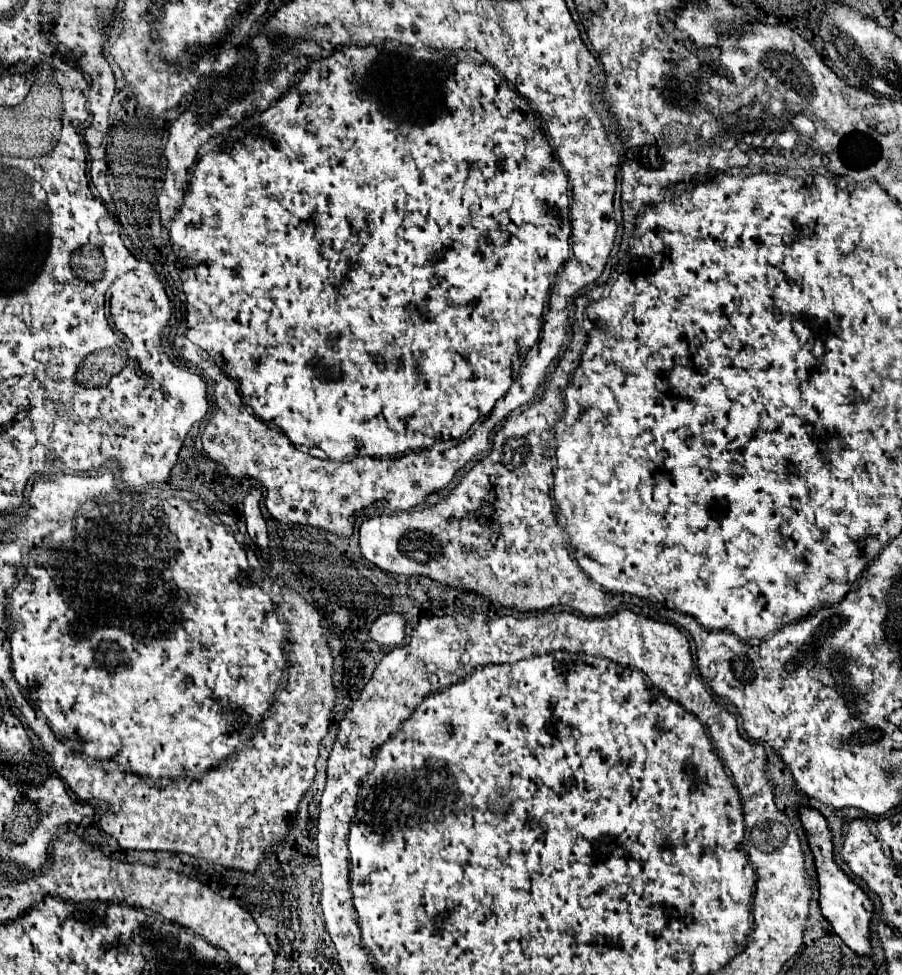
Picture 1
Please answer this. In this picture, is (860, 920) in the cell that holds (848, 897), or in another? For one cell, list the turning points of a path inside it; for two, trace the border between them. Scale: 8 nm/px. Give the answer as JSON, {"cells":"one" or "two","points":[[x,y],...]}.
{"cells":"one","points":[[853,907]]}

